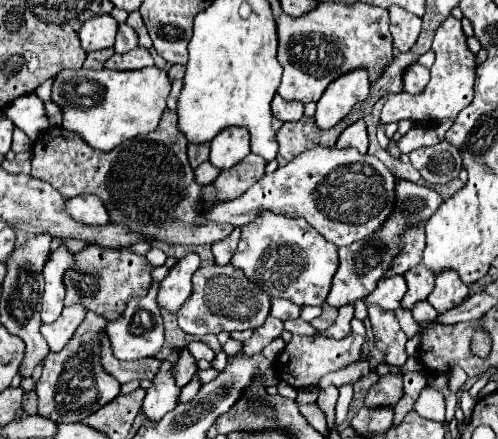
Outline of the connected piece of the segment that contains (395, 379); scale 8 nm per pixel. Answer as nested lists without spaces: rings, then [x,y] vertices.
[[[386,375],[378,379],[378,383],[368,391],[364,405],[366,407],[394,407],[402,395],[404,395],[402,377]]]

